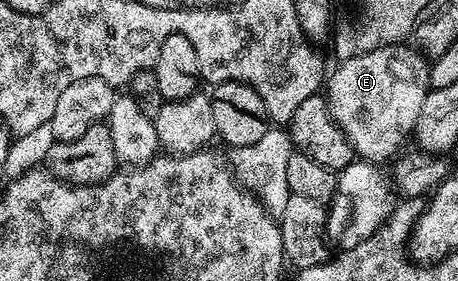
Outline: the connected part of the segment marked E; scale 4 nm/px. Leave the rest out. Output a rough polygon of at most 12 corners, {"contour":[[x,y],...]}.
{"contour":[[405,43],[353,55],[326,78],[358,158],[385,163],[430,88]]}

